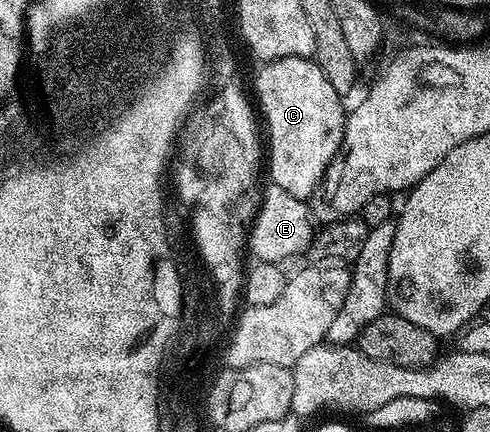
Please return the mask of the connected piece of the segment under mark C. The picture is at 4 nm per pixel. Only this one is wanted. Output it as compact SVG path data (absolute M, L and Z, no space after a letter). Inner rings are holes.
M288 57L287 59L275 59L267 62L258 71L254 79L254 91L258 94L257 106L260 115L266 118L264 131L270 134L270 151L268 147L268 163L270 159L270 180L273 186L284 189L284 193L292 193L292 197L309 200L322 182L328 165L336 157L336 153L342 144L344 129L346 128L347 108L342 108L343 96L332 89L328 77L318 68L313 58L301 59L300 57Z

